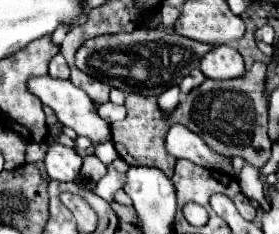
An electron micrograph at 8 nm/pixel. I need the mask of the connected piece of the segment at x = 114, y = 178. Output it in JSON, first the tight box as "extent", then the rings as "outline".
{"extent":[92,164,124,202],"outline":[[[110,164],[110,166],[108,166],[108,174],[94,186],[92,192],[94,192],[96,196],[104,198],[106,202],[112,202],[112,200],[114,200],[114,194],[122,188],[122,180],[124,180],[124,174],[116,172],[116,170],[114,170],[114,164]]]}

